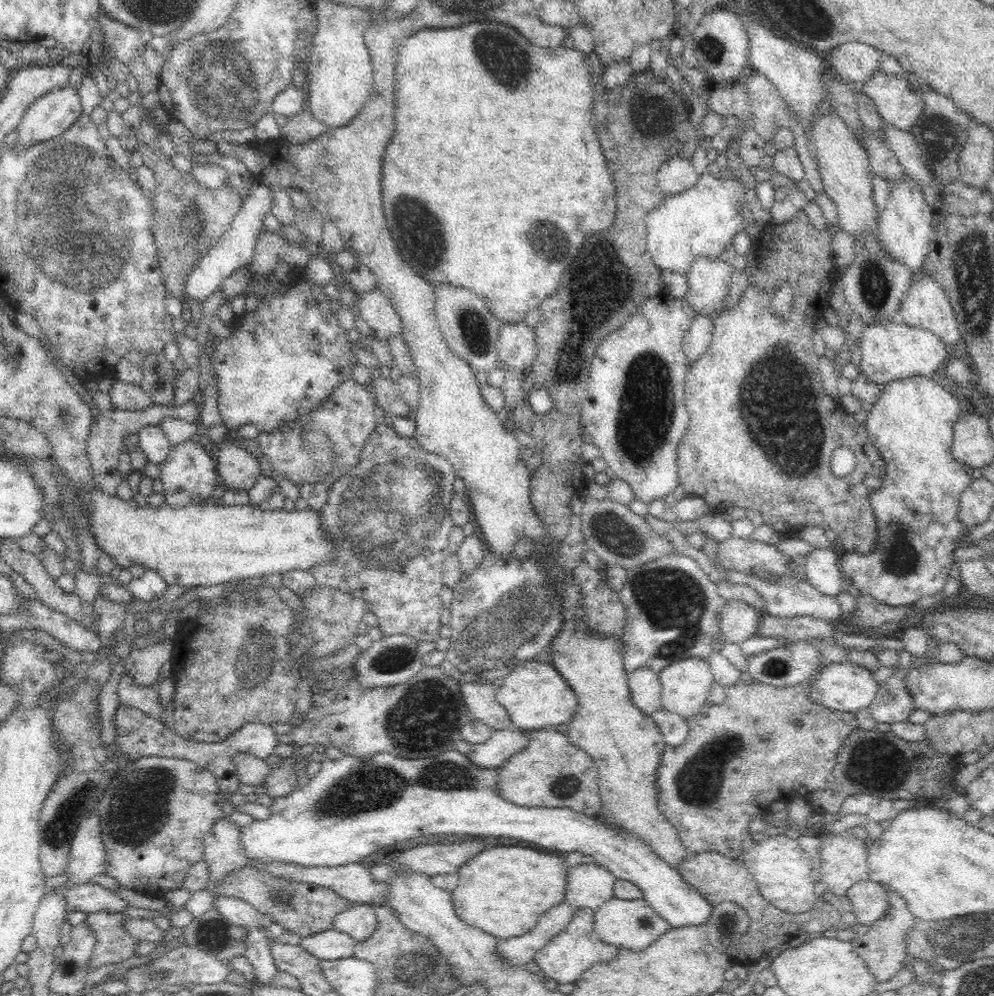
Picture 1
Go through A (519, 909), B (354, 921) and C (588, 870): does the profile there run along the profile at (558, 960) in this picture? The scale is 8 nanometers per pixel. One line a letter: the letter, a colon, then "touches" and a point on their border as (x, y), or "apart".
A: apart
B: apart
C: touches (581, 911)

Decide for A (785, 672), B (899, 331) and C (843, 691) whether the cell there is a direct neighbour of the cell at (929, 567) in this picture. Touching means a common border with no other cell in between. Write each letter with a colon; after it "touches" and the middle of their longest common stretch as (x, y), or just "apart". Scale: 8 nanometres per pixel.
A: apart
B: touches (909, 377)
C: apart

